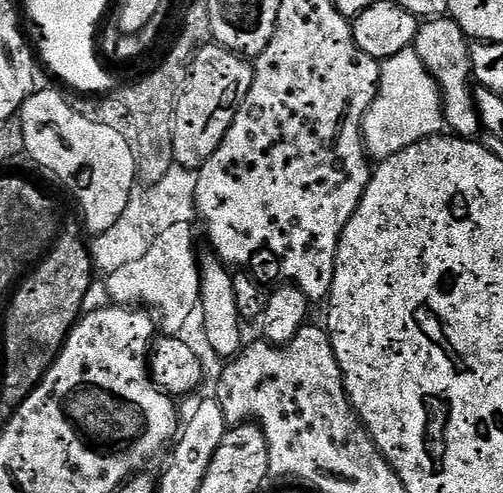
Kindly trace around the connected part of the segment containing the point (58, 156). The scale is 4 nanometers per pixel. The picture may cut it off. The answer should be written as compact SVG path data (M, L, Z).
M35 90L34 94L22 102L20 122L24 129L25 154L30 155L32 162L47 167L64 186L74 190L74 195L82 206L81 218L84 220L85 230L94 231L95 236L111 231L122 220L122 214L135 194L133 191L138 179L138 163L134 159L131 140L123 137L121 131L112 124L105 121L97 123L96 120L89 119L84 112L77 111L58 91Z

